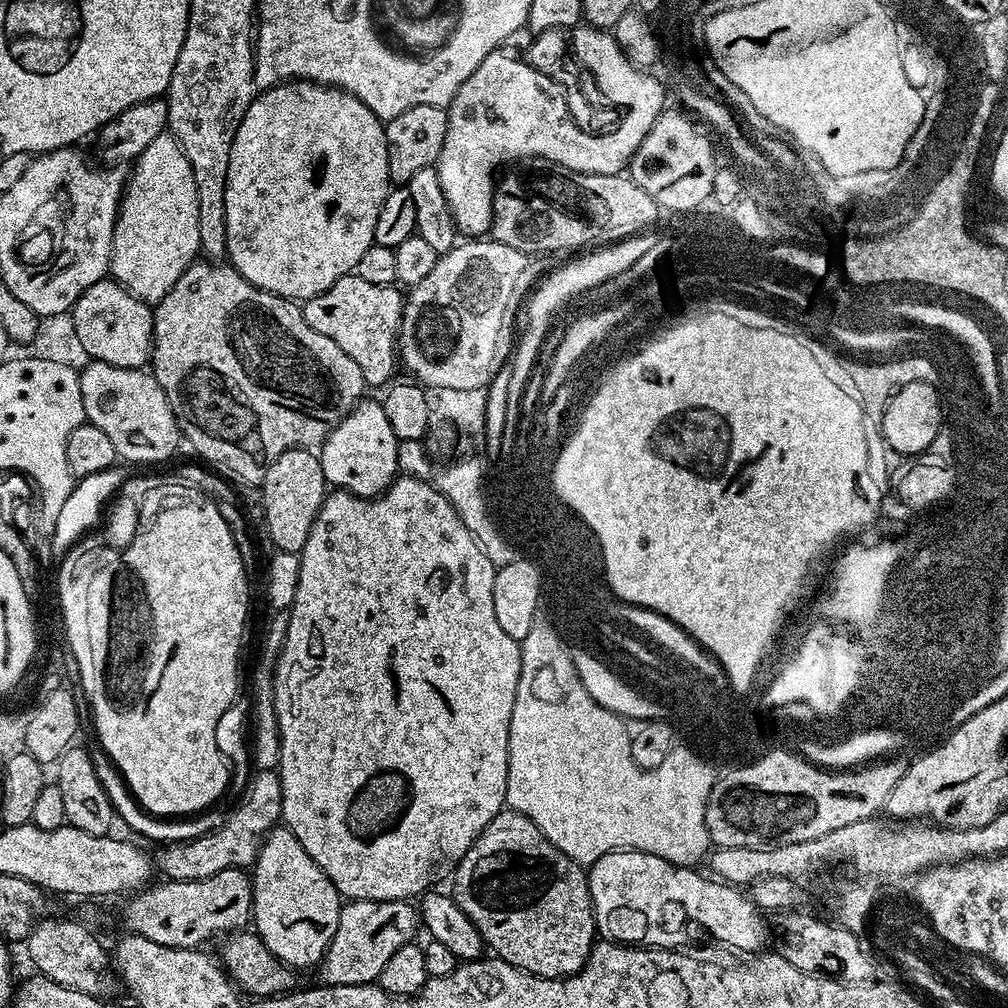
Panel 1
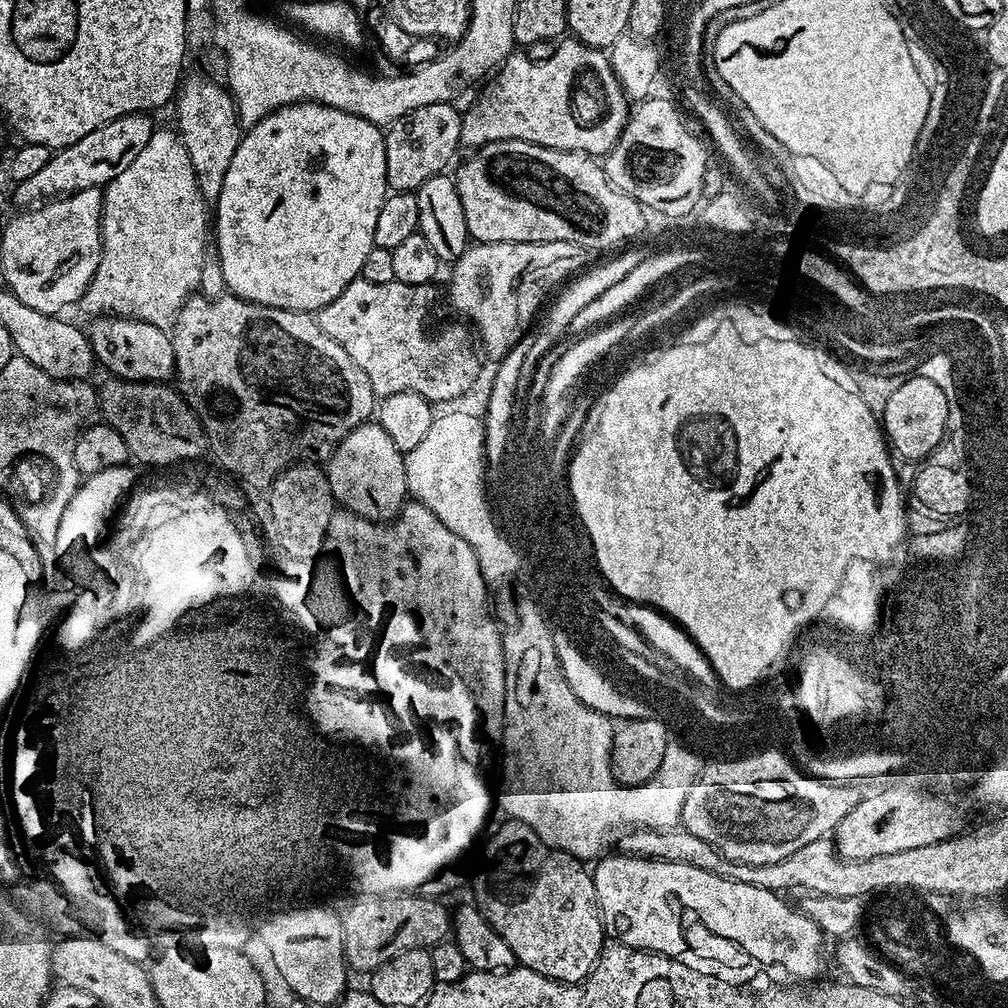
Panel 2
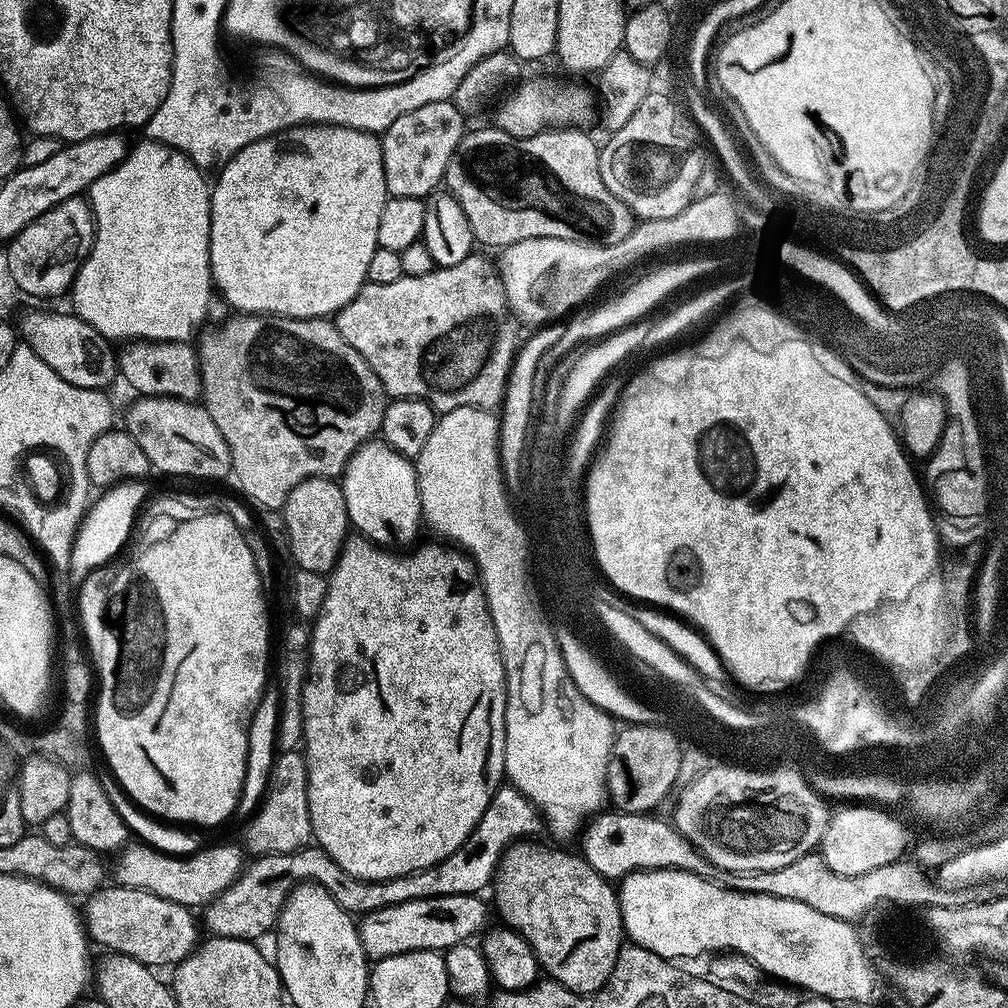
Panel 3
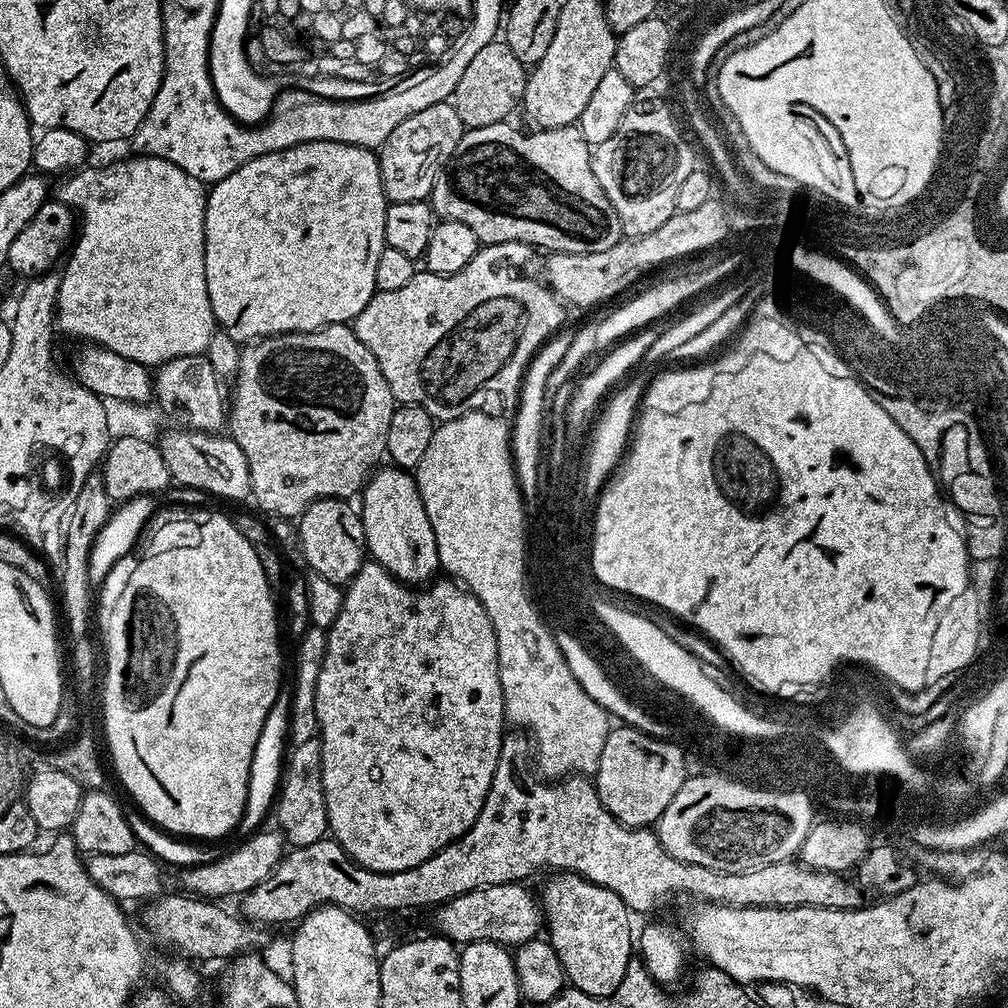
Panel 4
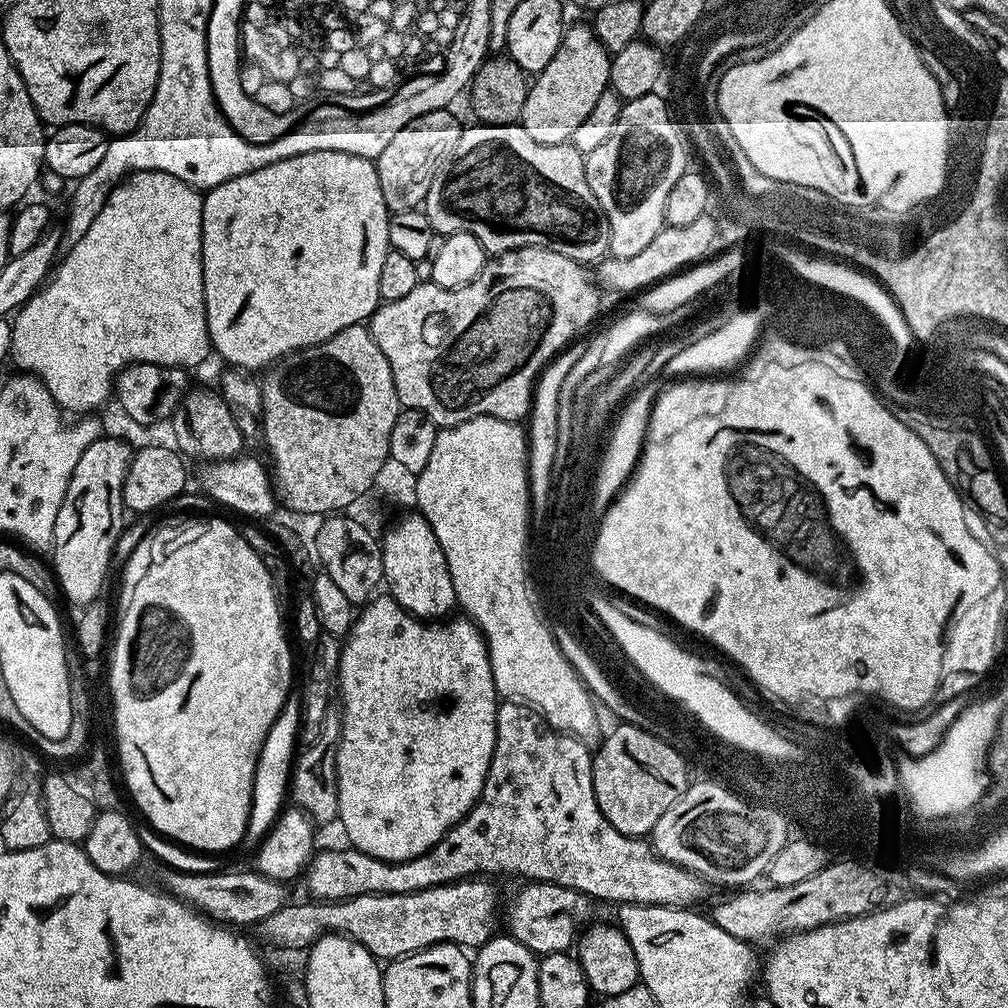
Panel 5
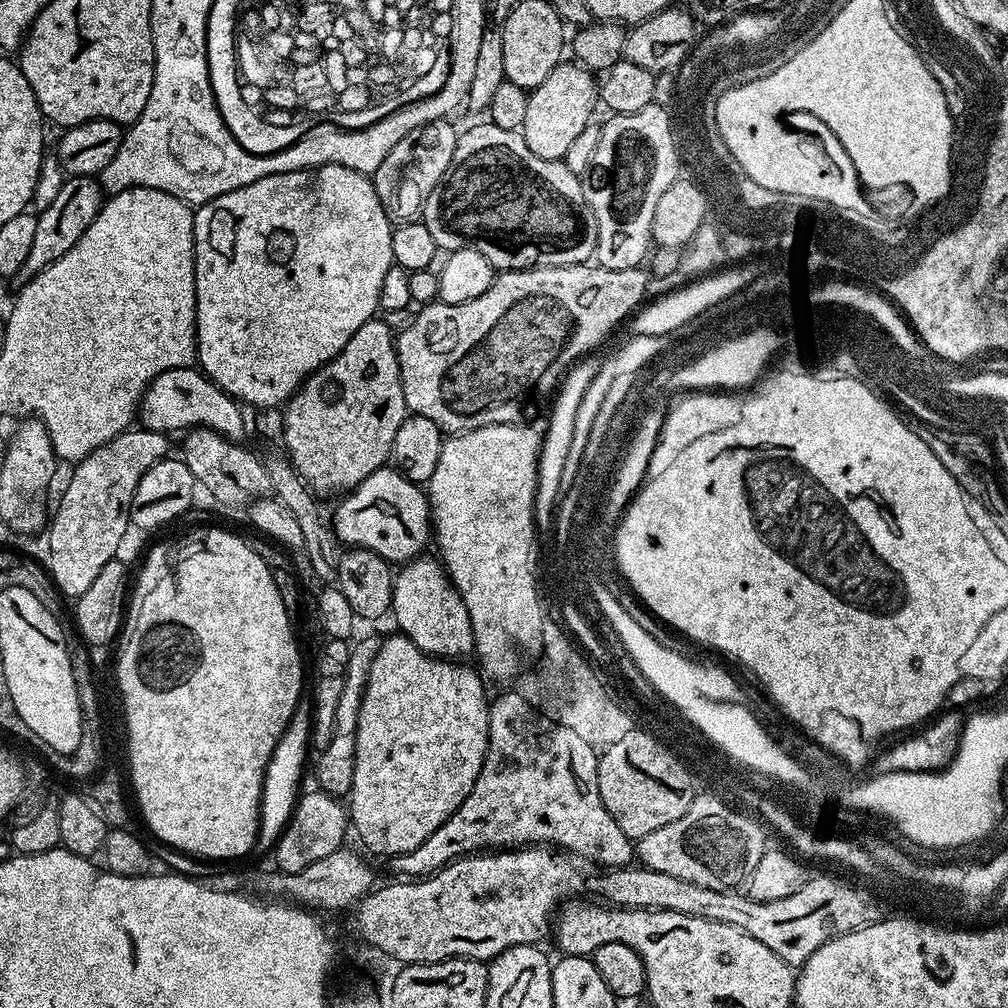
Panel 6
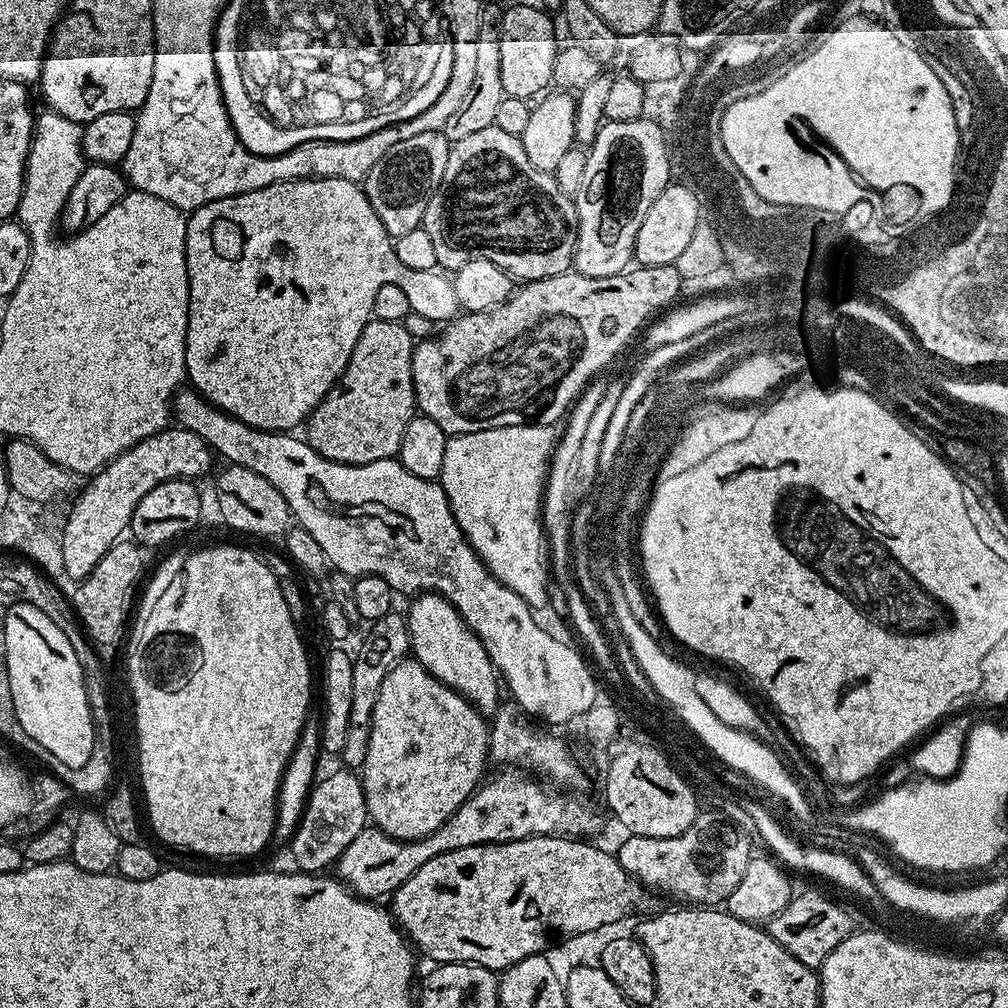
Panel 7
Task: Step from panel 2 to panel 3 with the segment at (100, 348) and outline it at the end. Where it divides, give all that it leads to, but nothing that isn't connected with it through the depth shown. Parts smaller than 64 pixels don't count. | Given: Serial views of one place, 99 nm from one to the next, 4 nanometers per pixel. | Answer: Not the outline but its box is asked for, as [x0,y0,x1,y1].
[118,342,201,402]

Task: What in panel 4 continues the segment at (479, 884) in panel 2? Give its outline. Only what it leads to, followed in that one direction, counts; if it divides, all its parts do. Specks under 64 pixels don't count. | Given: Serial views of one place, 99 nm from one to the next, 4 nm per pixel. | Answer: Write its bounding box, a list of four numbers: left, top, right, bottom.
[542,871,634,996]

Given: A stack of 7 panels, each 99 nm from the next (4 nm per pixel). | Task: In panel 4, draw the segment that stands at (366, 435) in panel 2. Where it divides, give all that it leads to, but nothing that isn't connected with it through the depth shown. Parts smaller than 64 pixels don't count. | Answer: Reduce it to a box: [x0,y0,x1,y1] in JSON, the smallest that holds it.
[358,466,441,586]

